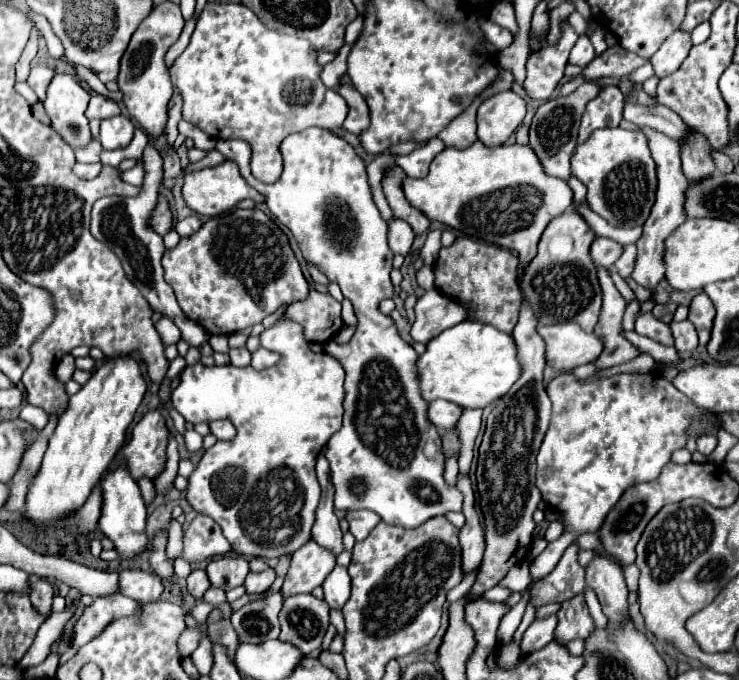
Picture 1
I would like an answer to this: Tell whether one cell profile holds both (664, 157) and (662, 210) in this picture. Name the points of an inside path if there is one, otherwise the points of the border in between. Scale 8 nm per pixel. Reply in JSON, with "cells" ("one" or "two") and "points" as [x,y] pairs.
{"cells":"one","points":[[666,184]]}

